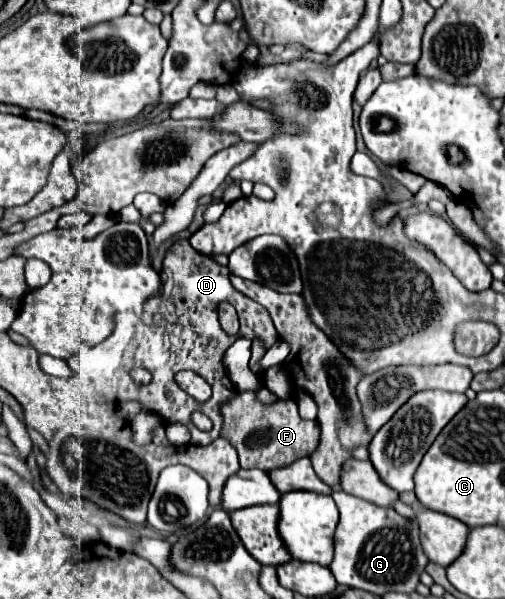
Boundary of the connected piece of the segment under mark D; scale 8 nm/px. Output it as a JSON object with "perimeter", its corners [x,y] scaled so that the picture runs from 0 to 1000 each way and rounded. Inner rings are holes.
{"perimeter":[[[372,401],[345,404],[345,411],[325,431],[317,464],[321,464],[317,494],[305,494],[301,501],[293,501],[293,508],[285,508],[285,524],[269,548],[273,578],[265,588],[265,608],[273,614],[289,614],[301,624],[301,638],[277,644],[253,628],[253,634],[242,634],[238,641],[234,668],[273,668],[297,688],[309,688],[313,694],[321,691],[325,705],[368,708],[380,721],[380,738],[408,745],[420,741],[428,731],[436,731],[444,715],[444,698],[436,681],[459,661],[467,661],[467,648],[448,628],[440,594],[467,564],[491,561],[491,554],[515,554],[515,528],[535,528],[535,524],[511,504],[495,501],[491,494],[475,494],[475,487],[455,474],[455,451],[432,441],[424,431],[388,421]],[[444,501],[455,504],[471,521],[475,554],[467,561],[451,561],[436,548],[432,508]],[[356,618],[380,618],[396,624],[420,644],[416,668],[392,671],[376,658],[368,658],[345,634],[349,621]],[[388,684],[396,684],[420,701],[424,711],[416,721],[400,721],[384,711],[380,691]]]}

